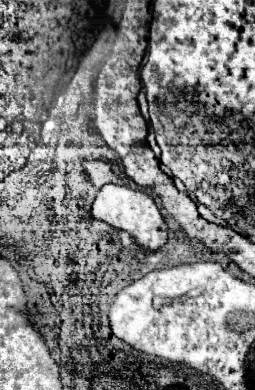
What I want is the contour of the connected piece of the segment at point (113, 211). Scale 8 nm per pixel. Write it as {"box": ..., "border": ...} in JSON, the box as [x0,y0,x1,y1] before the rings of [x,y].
{"box":[90,184,168,250],"border":[[[104,184],[94,202],[92,202],[92,210],[90,210],[92,218],[96,220],[102,220],[118,230],[124,230],[128,234],[132,234],[134,242],[142,248],[148,248],[148,250],[158,250],[166,238],[168,238],[168,228],[166,228],[166,222],[164,218],[160,216],[158,212],[158,206],[154,204],[154,200],[146,194],[146,192],[140,192],[140,190],[130,190],[128,186],[118,186],[118,184]]]}

